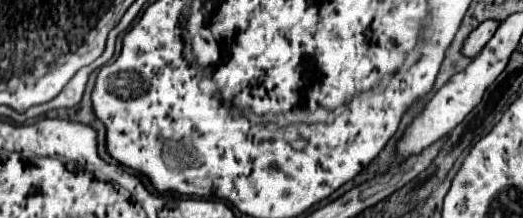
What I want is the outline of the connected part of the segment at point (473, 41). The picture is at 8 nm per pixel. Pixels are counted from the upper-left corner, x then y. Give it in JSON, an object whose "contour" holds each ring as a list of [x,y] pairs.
{"contour":[[[488,19],[488,21],[480,23],[480,25],[466,37],[466,41],[464,41],[460,53],[462,53],[464,57],[476,57],[476,55],[482,51],[482,47],[490,41],[490,37],[494,35],[496,27],[498,27],[498,21],[494,21],[494,19]]]}

